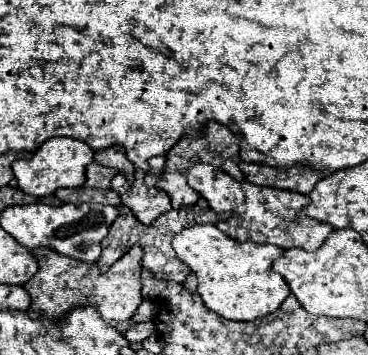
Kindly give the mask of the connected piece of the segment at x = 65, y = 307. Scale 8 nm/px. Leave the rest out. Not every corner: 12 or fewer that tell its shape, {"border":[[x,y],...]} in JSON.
{"border":[[142,249],[106,273],[94,263],[32,251],[24,285],[30,319],[64,319],[96,307],[118,333],[136,325]]}

